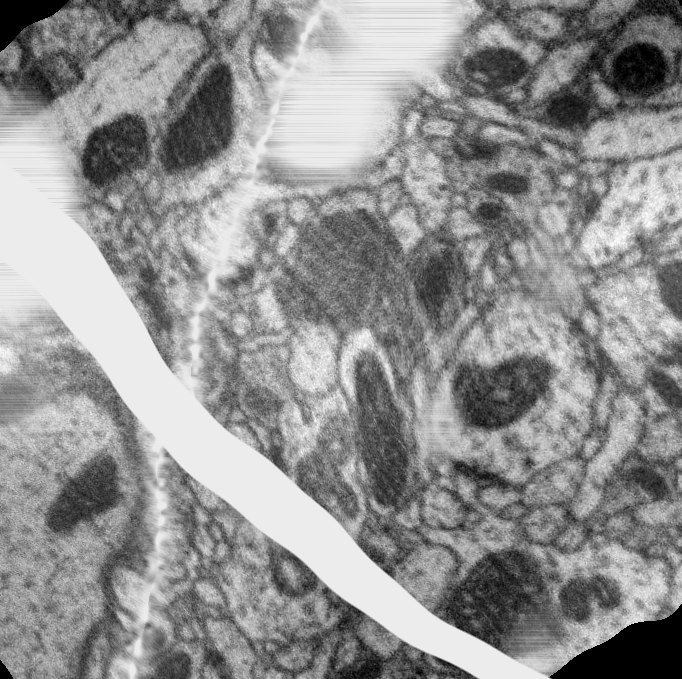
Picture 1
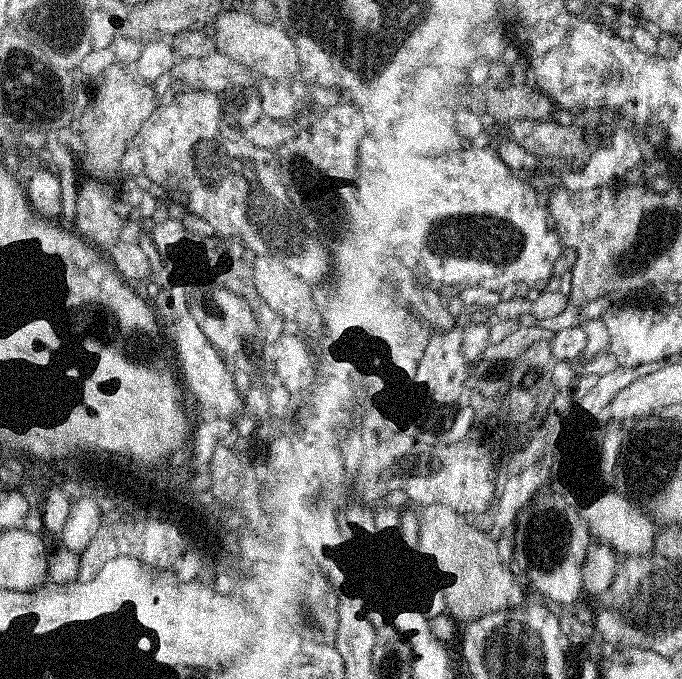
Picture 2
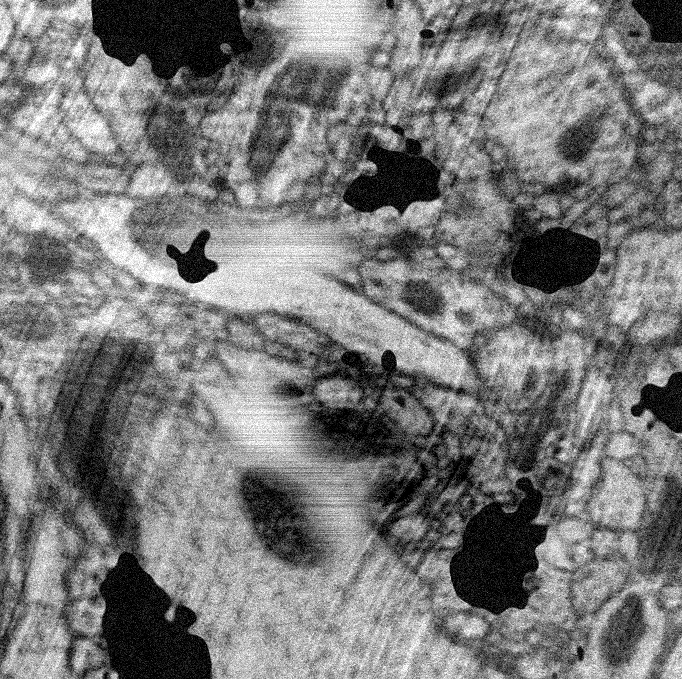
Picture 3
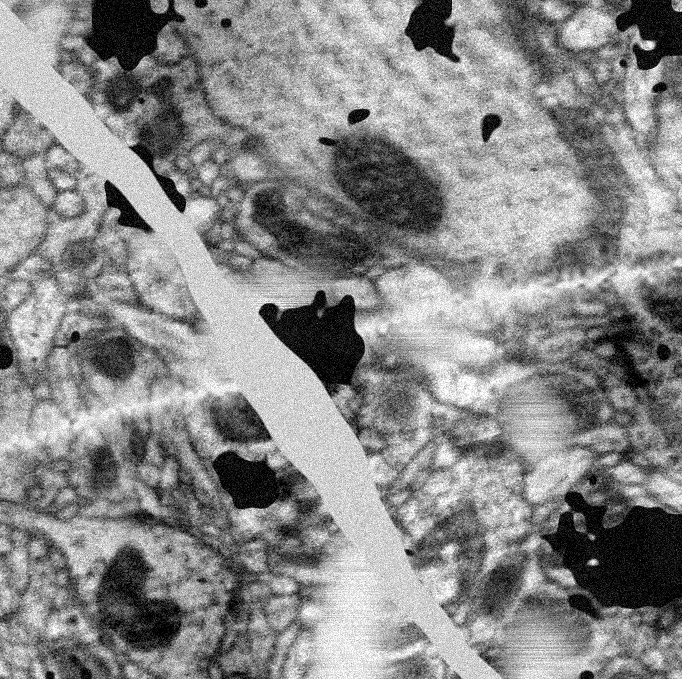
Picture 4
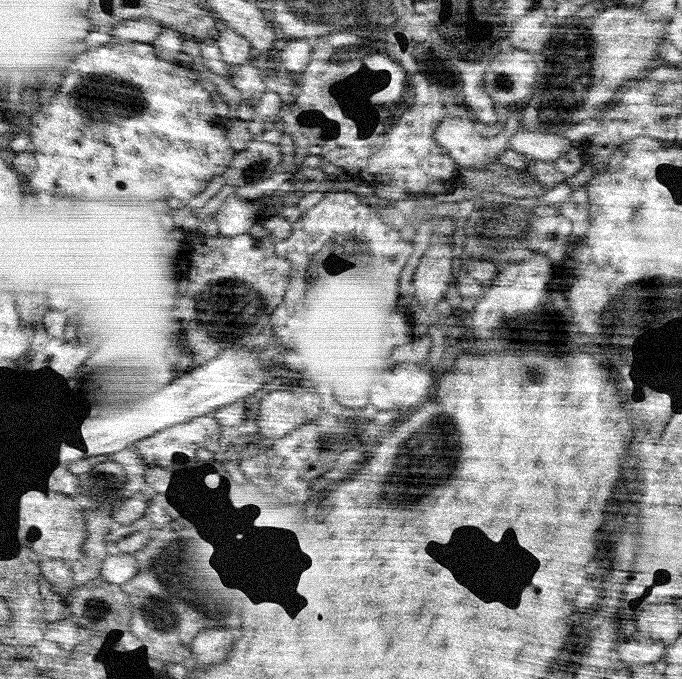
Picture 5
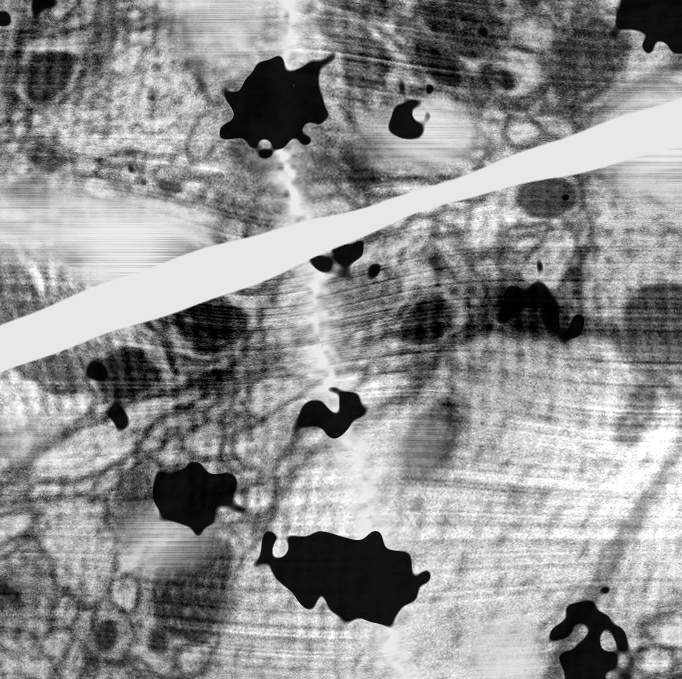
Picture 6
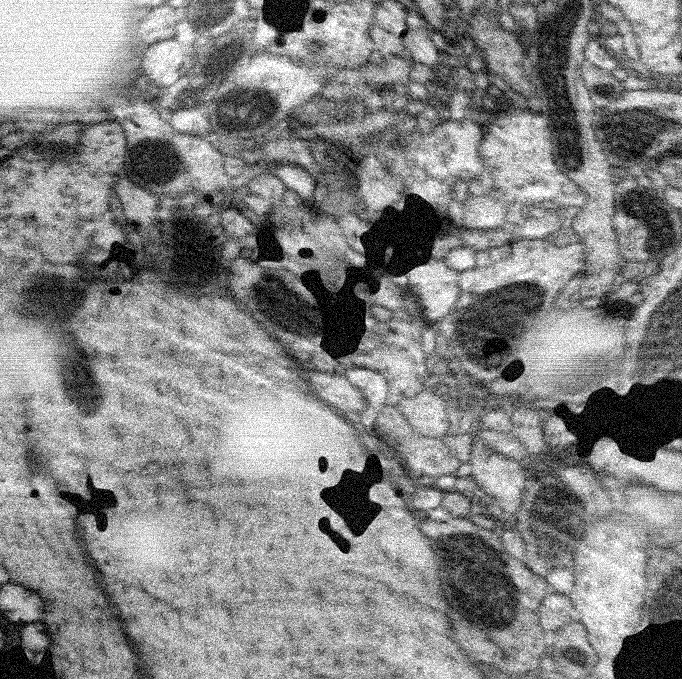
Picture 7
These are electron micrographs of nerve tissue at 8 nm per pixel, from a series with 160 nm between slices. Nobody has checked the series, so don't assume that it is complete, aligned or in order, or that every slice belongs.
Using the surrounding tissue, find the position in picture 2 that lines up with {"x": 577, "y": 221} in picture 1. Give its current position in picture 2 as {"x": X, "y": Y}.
{"x": 578, "y": 337}

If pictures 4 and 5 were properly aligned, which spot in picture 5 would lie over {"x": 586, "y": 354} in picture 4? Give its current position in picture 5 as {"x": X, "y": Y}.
{"x": 542, "y": 274}

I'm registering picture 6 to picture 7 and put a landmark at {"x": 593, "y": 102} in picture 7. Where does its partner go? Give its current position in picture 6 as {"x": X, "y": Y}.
{"x": 67, "y": 49}

